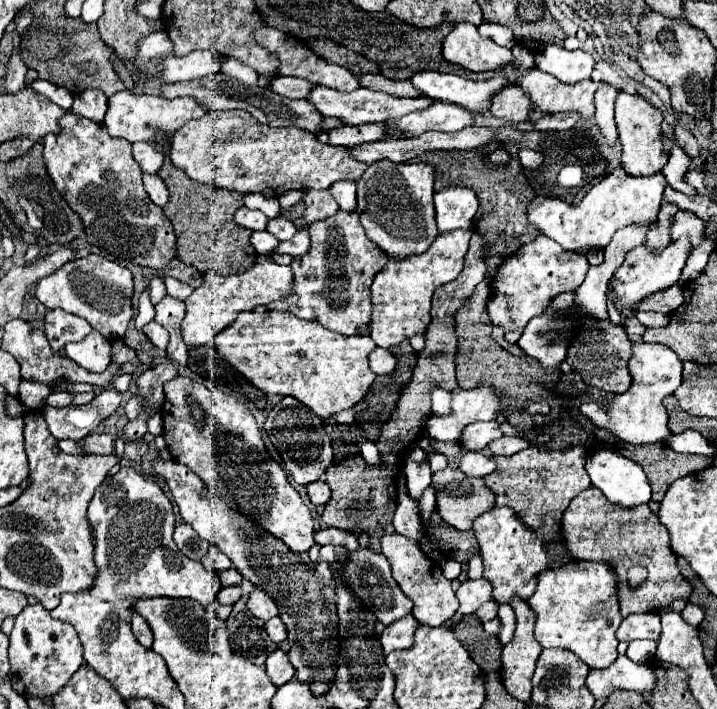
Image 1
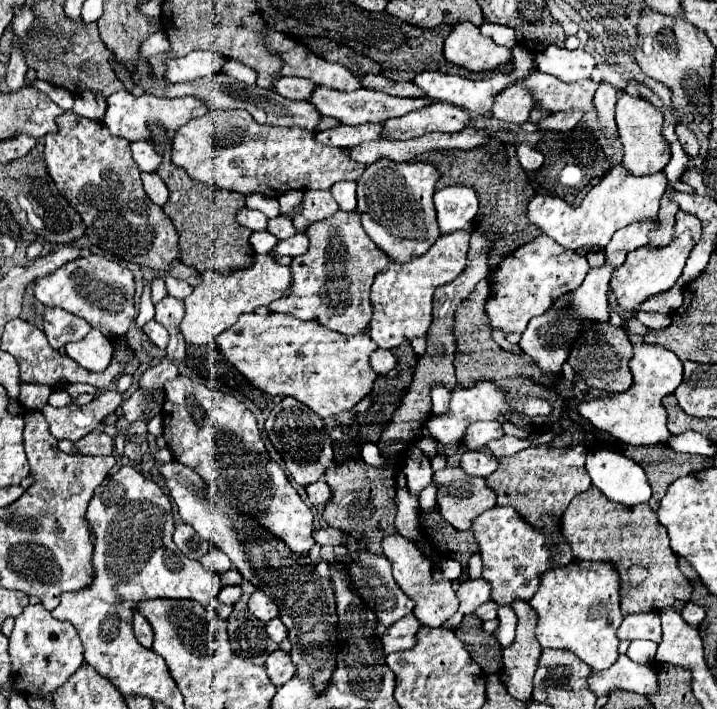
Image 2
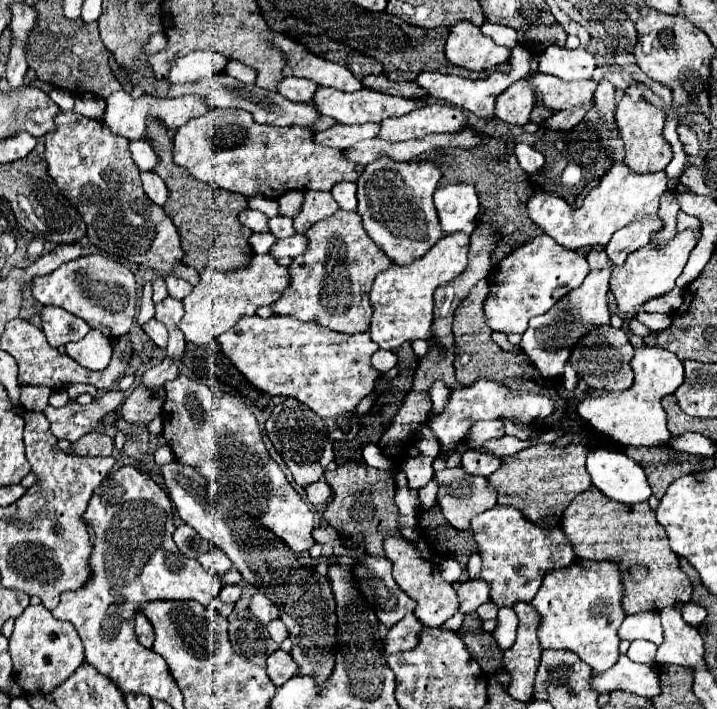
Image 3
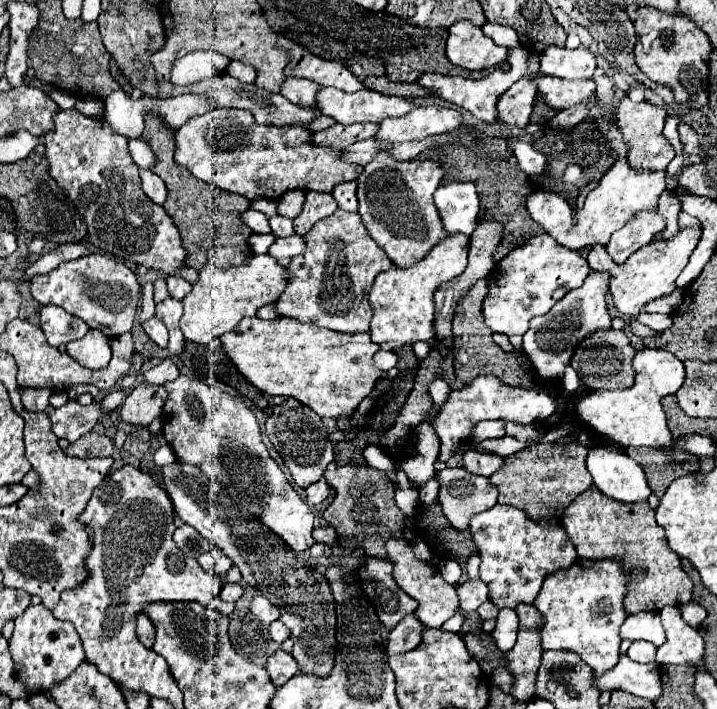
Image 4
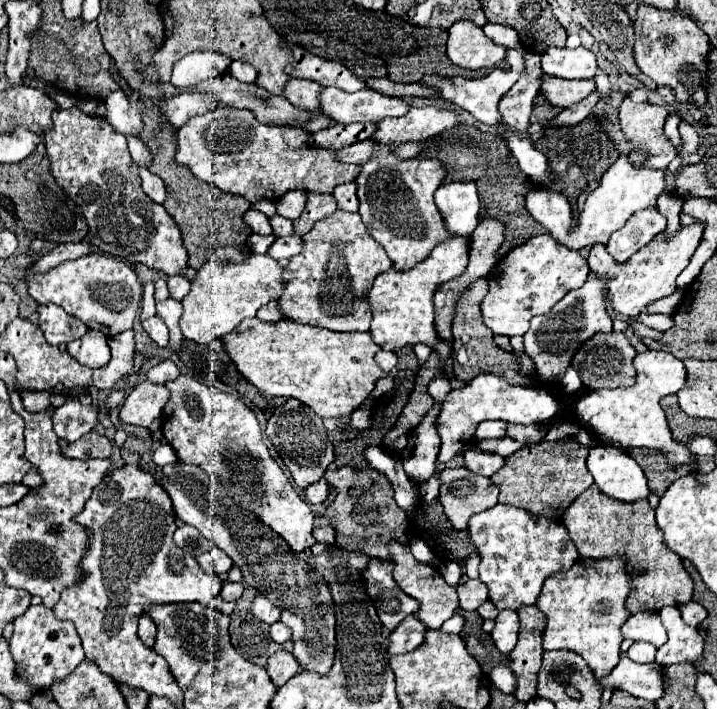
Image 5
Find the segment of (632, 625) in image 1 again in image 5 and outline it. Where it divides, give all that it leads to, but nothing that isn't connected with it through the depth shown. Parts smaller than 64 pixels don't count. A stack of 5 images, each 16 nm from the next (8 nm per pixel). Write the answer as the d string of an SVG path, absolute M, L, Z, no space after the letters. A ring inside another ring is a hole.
M658 612L632 614L622 628L622 636L630 640L646 640L654 646L662 646L666 642L666 630L660 622Z

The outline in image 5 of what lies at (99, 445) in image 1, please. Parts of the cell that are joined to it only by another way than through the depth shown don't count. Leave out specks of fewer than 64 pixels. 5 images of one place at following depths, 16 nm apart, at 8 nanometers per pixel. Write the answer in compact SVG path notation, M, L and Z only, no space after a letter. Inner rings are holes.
M88 432L80 440L62 448L64 456L72 458L108 458L112 454L112 442L98 432Z

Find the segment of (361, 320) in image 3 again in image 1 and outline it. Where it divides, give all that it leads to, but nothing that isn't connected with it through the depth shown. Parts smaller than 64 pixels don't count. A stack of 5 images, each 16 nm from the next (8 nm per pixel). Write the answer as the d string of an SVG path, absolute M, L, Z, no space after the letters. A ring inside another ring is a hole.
M338 210L334 216L310 224L310 250L294 258L294 296L280 302L280 310L290 310L302 320L318 322L340 334L358 334L358 328L370 322L370 284L374 274L386 264L386 254L364 234L356 212Z

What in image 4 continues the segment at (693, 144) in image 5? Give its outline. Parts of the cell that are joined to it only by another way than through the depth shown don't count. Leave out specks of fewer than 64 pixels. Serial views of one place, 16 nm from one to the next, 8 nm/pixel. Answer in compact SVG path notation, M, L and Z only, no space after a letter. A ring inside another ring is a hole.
M680 124L678 132L680 132L680 140L684 144L684 152L686 154L698 154L698 136L696 136L696 132L686 124Z

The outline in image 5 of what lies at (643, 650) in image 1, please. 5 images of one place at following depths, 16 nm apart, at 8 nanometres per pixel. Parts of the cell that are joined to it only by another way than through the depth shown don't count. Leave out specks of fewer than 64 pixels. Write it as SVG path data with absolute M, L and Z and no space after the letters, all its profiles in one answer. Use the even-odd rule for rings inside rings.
M635 641L632 646L628 649L628 657L641 664L655 662L655 654L657 648L651 643L644 641Z

